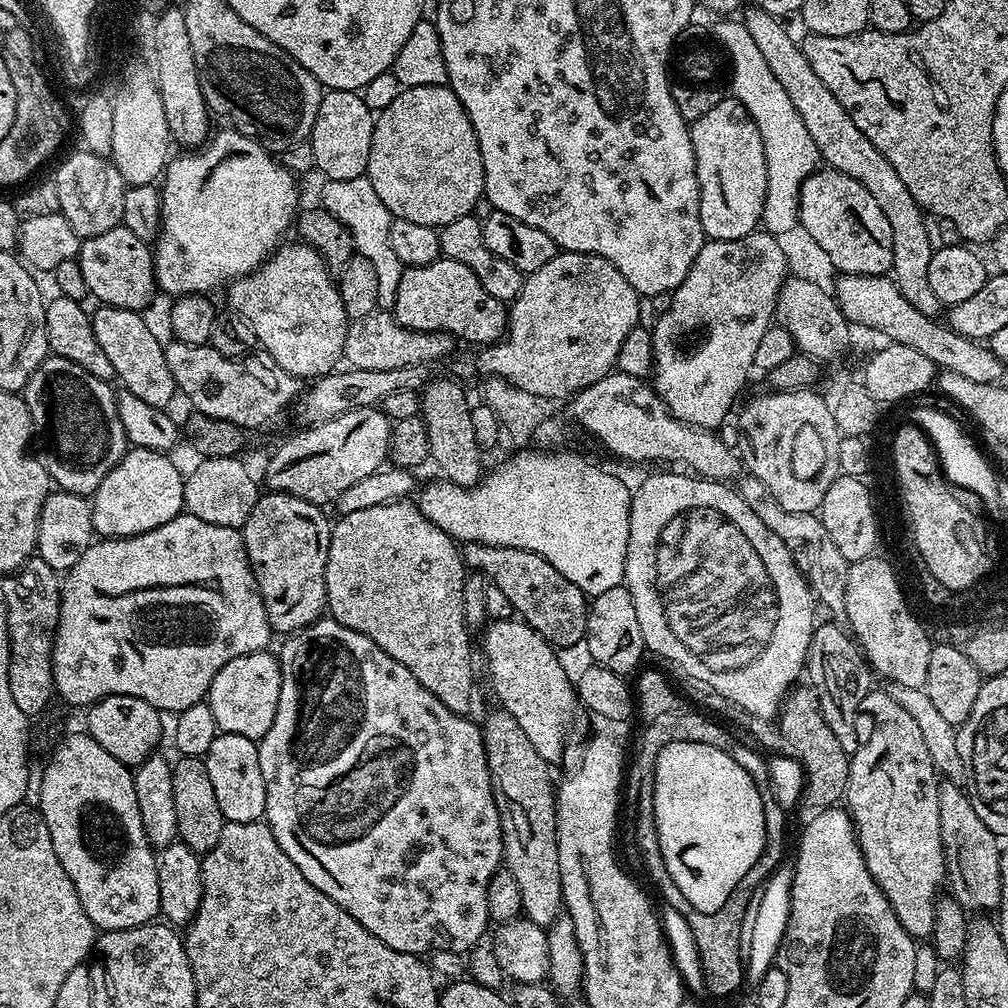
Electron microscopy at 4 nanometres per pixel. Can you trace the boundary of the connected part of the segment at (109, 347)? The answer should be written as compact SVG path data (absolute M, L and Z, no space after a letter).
M107 306L97 307L97 312L91 313L92 325L94 326L94 338L98 338L98 346L106 354L110 366L114 366L114 377L121 380L123 391L142 398L149 406L165 409L170 398L178 391L174 382L174 374L170 374L170 366L166 366L166 354L162 340L152 333L152 328L143 320L140 312L131 312L125 308L110 308Z

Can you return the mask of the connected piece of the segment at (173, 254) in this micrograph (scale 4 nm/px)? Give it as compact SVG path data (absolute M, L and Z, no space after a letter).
M235 130L220 132L211 137L203 146L195 150L185 151L185 156L169 159L162 173L162 191L160 192L160 234L154 241L154 255L152 264L156 267L156 286L161 293L169 292L169 297L195 296L197 294L212 294L215 288L223 289L232 283L233 280L240 280L243 276L248 276L256 271L282 243L282 238L288 232L288 227L293 227L298 213L301 211L300 188L296 185L297 177L289 168L267 148L263 148L257 140L251 140L248 136L243 136Z

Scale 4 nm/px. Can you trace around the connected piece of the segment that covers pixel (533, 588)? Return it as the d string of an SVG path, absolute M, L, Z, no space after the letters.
M467 541L462 548L465 565L472 570L484 570L485 577L492 576L493 587L502 591L502 594L509 599L513 611L528 624L532 629L538 630L544 638L546 638L553 647L562 649L576 645L585 639L588 626L588 610L590 607L587 593L575 586L559 574L554 569L552 563L546 561L533 551L518 550L516 547L490 547L487 544L474 543Z

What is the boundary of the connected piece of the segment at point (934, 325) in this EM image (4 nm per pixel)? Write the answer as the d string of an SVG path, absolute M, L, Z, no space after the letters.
M840 274L835 277L834 295L836 304L842 314L853 325L861 324L864 328L873 328L881 332L893 344L911 346L934 362L937 369L962 374L962 378L970 378L970 382L995 384L1005 378L1006 366L994 358L987 343L971 340L962 334L953 332L947 323L922 314L898 290L895 280L888 276L863 276L862 274Z

